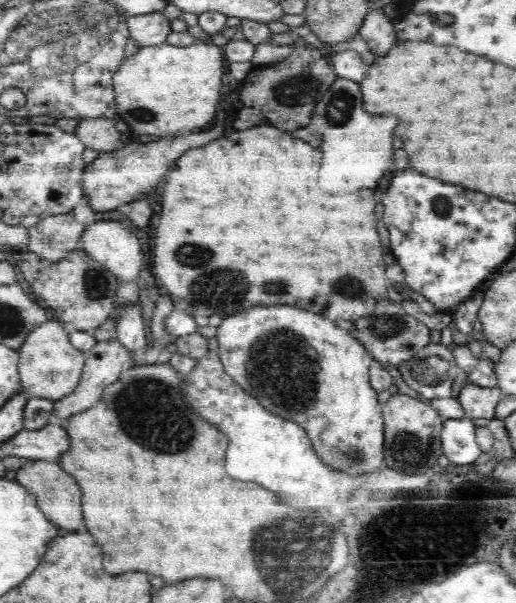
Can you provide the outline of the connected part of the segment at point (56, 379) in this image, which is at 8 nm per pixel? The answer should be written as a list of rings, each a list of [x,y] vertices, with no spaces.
[[[50,318],[38,325],[27,336],[18,352],[20,382],[29,395],[53,401],[63,399],[75,391],[83,375],[85,354],[71,343],[69,333],[65,331],[62,322]]]

